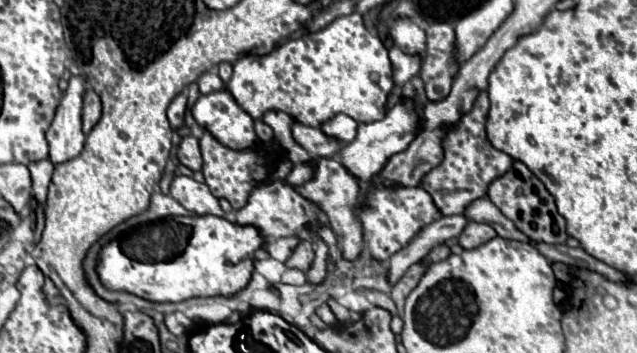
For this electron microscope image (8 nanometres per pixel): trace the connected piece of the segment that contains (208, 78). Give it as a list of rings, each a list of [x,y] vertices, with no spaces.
[[[206,71],[200,79],[198,79],[198,87],[200,87],[200,93],[202,95],[208,95],[208,93],[212,93],[212,91],[218,91],[218,89],[222,89],[222,79],[218,77],[218,73],[216,71]]]

